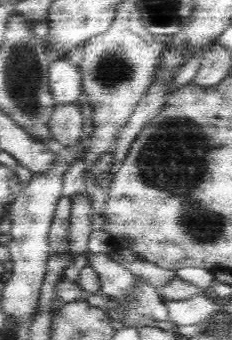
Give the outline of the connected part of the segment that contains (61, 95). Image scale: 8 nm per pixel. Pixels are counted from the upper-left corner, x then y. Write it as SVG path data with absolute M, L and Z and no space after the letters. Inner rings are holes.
M69 55L54 58L50 64L50 90L57 104L83 98L81 72Z

